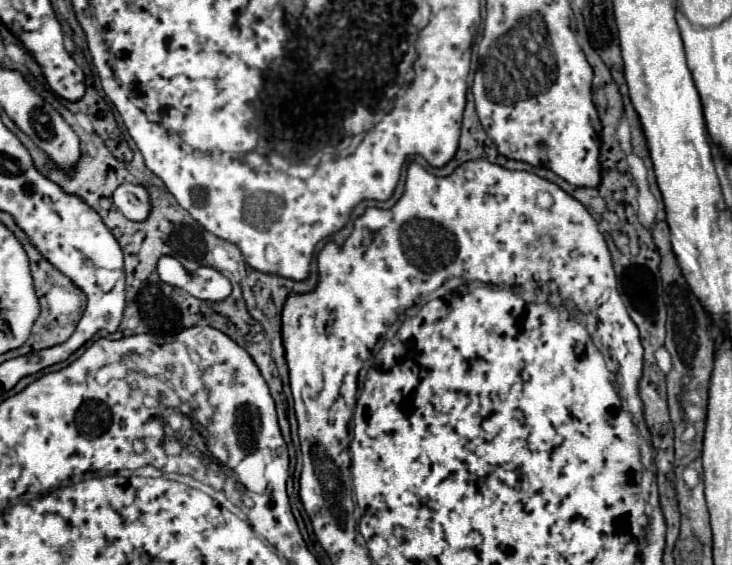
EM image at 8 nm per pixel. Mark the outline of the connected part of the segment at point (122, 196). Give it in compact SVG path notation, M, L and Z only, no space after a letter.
M121 184L113 194L113 204L133 222L143 222L151 212L151 198L141 184Z

